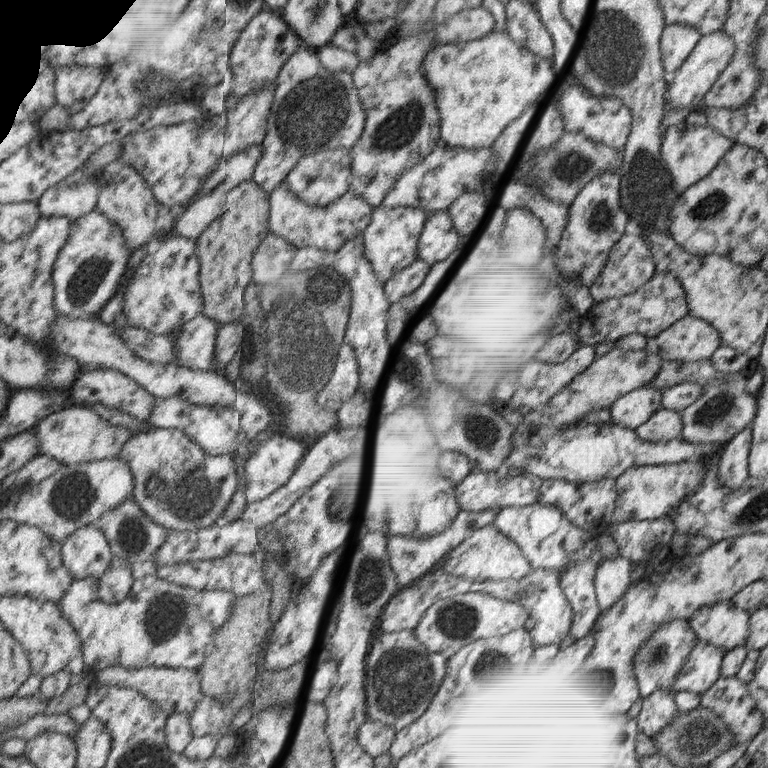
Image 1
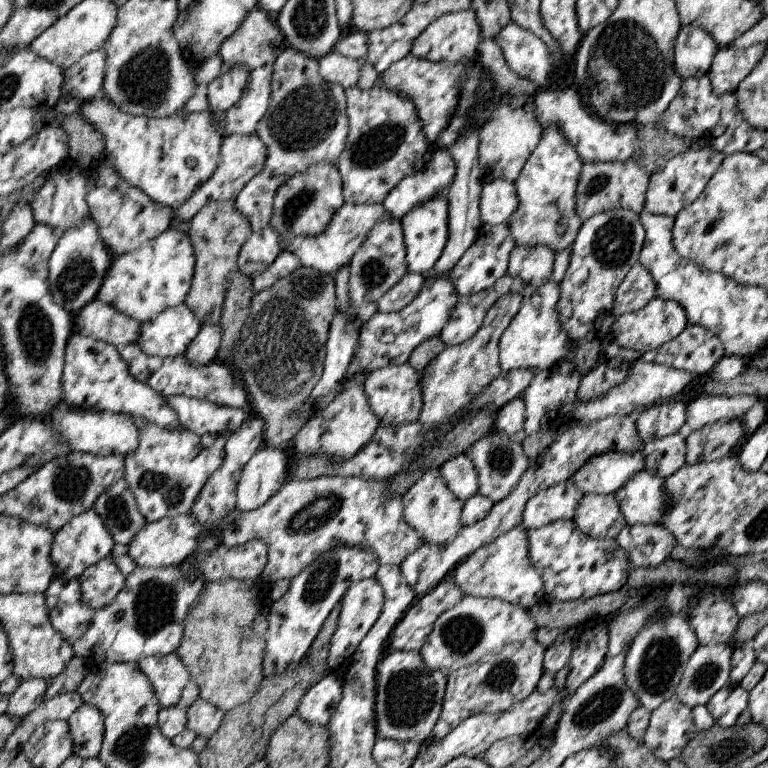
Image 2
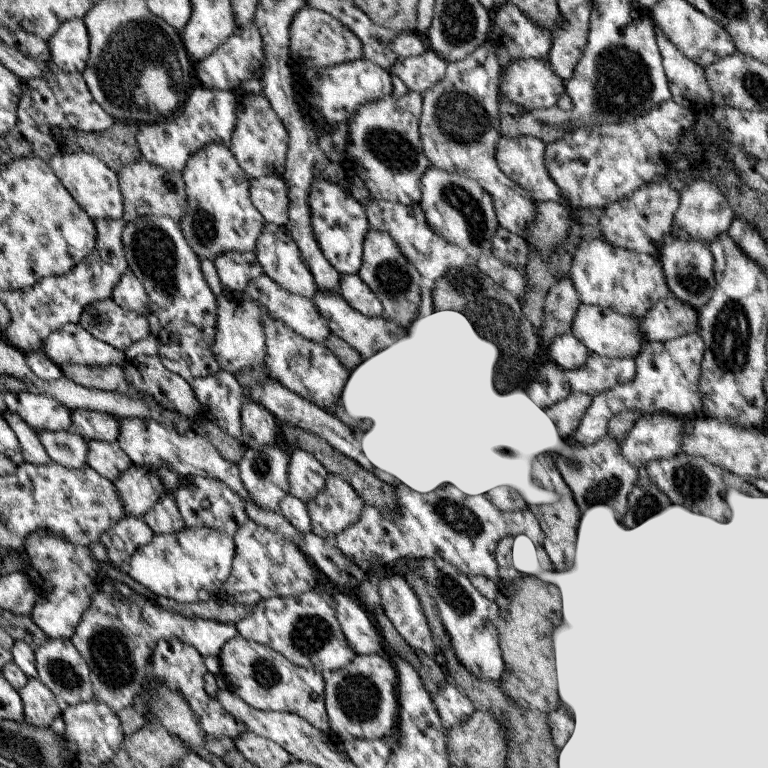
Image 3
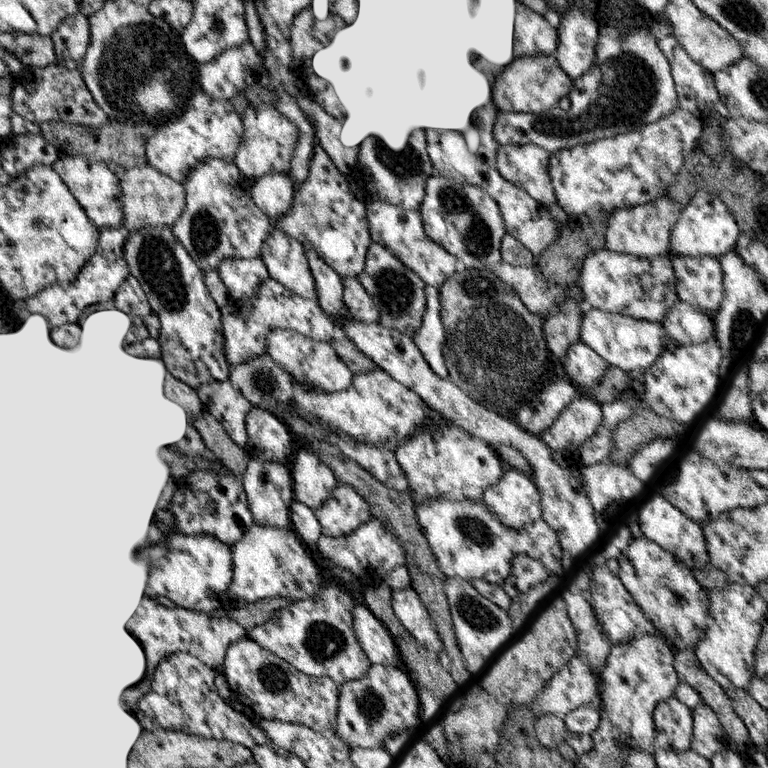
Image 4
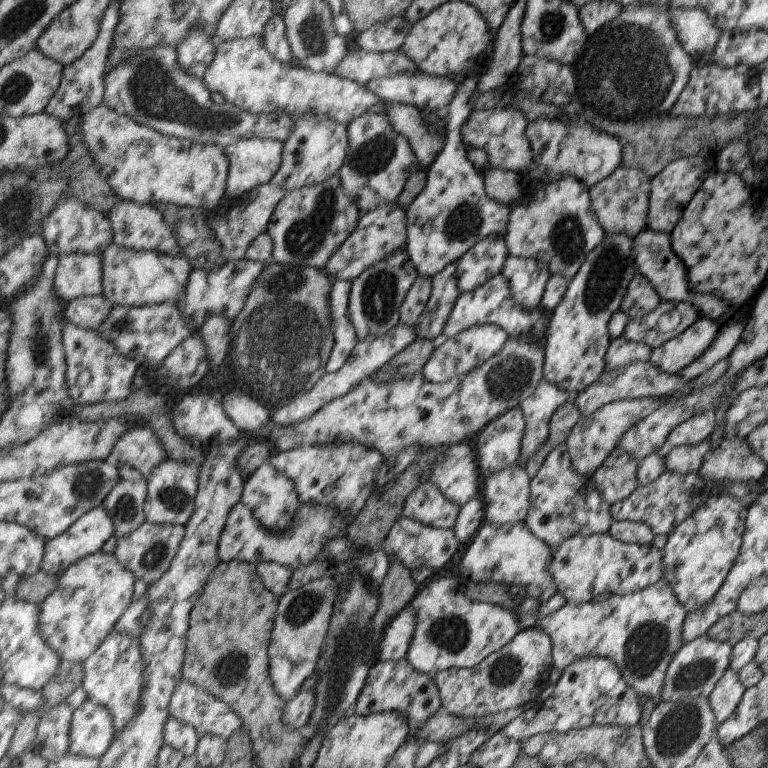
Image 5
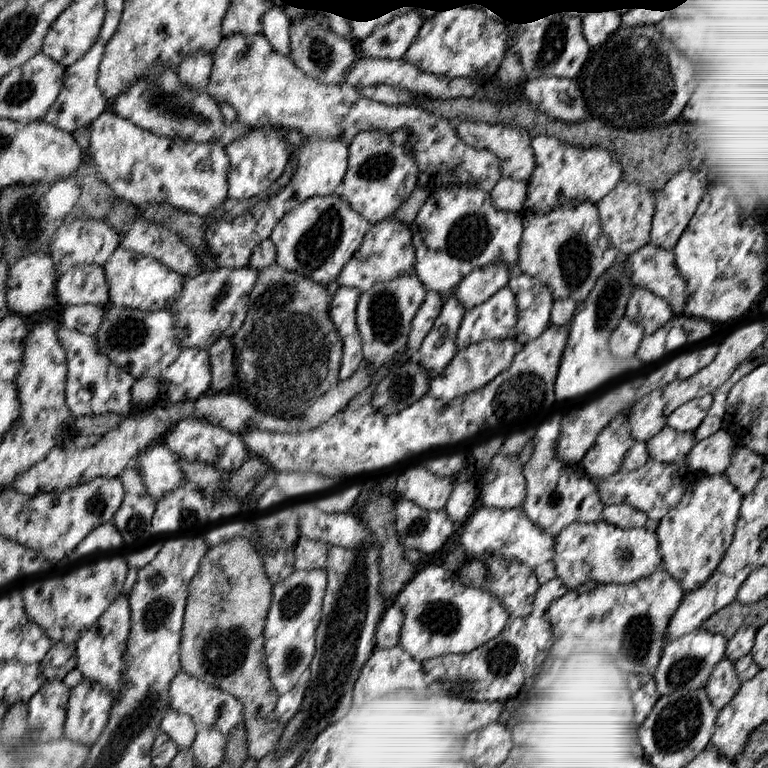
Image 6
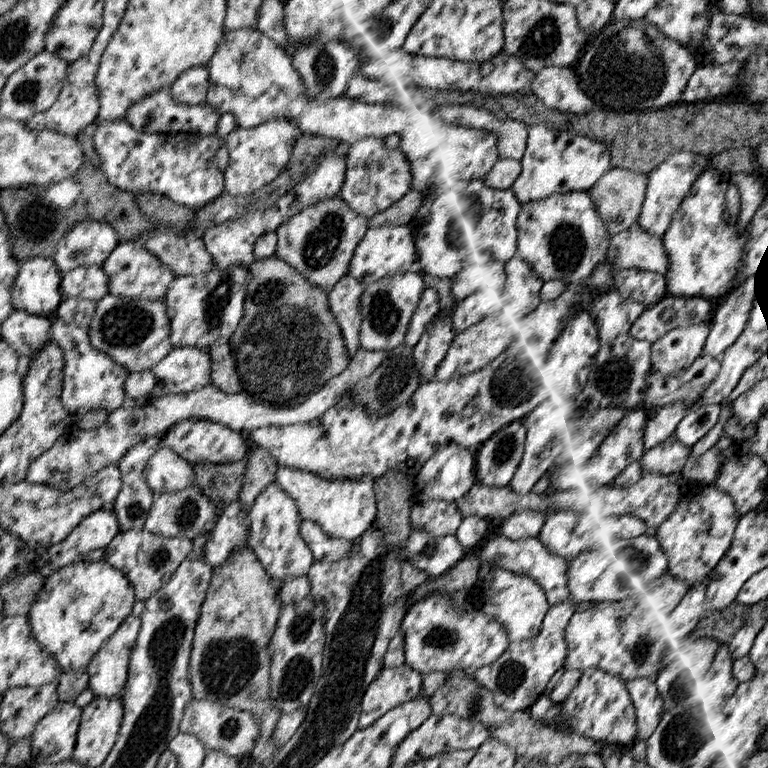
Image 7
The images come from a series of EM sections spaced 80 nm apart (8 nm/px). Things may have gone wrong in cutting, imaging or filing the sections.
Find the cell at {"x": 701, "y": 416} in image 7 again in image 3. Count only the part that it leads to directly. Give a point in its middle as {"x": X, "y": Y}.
{"x": 89, "y": 425}

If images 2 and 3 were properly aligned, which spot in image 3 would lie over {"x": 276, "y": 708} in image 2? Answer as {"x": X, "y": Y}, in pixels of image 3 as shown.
{"x": 491, "y": 708}

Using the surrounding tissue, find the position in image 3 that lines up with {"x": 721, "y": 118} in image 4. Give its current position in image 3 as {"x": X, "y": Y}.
{"x": 712, "y": 111}

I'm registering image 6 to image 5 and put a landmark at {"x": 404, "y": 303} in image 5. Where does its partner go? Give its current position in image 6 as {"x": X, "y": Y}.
{"x": 410, "y": 318}

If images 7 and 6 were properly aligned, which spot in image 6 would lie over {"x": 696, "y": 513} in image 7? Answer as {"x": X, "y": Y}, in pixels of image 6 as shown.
{"x": 694, "y": 506}

